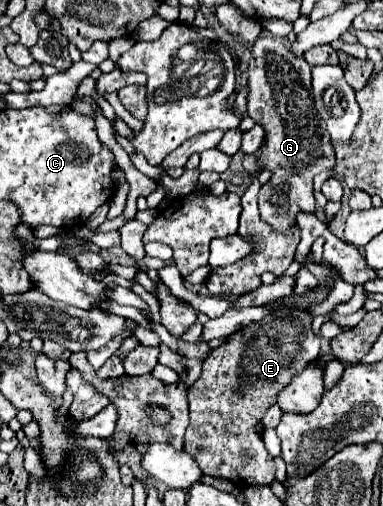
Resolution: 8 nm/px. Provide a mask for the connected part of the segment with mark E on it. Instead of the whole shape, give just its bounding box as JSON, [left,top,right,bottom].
[185,310,321,484]

